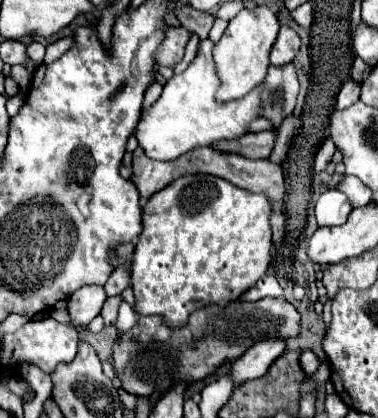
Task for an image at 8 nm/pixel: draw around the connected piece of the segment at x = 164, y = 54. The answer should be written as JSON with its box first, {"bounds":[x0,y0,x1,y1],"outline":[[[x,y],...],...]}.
{"bounds":[157,26,191,66],"outline":[[[177,26],[177,28],[171,28],[161,44],[161,50],[157,50],[157,64],[161,66],[175,66],[181,62],[183,58],[183,50],[185,50],[185,44],[189,40],[191,32]]]}

